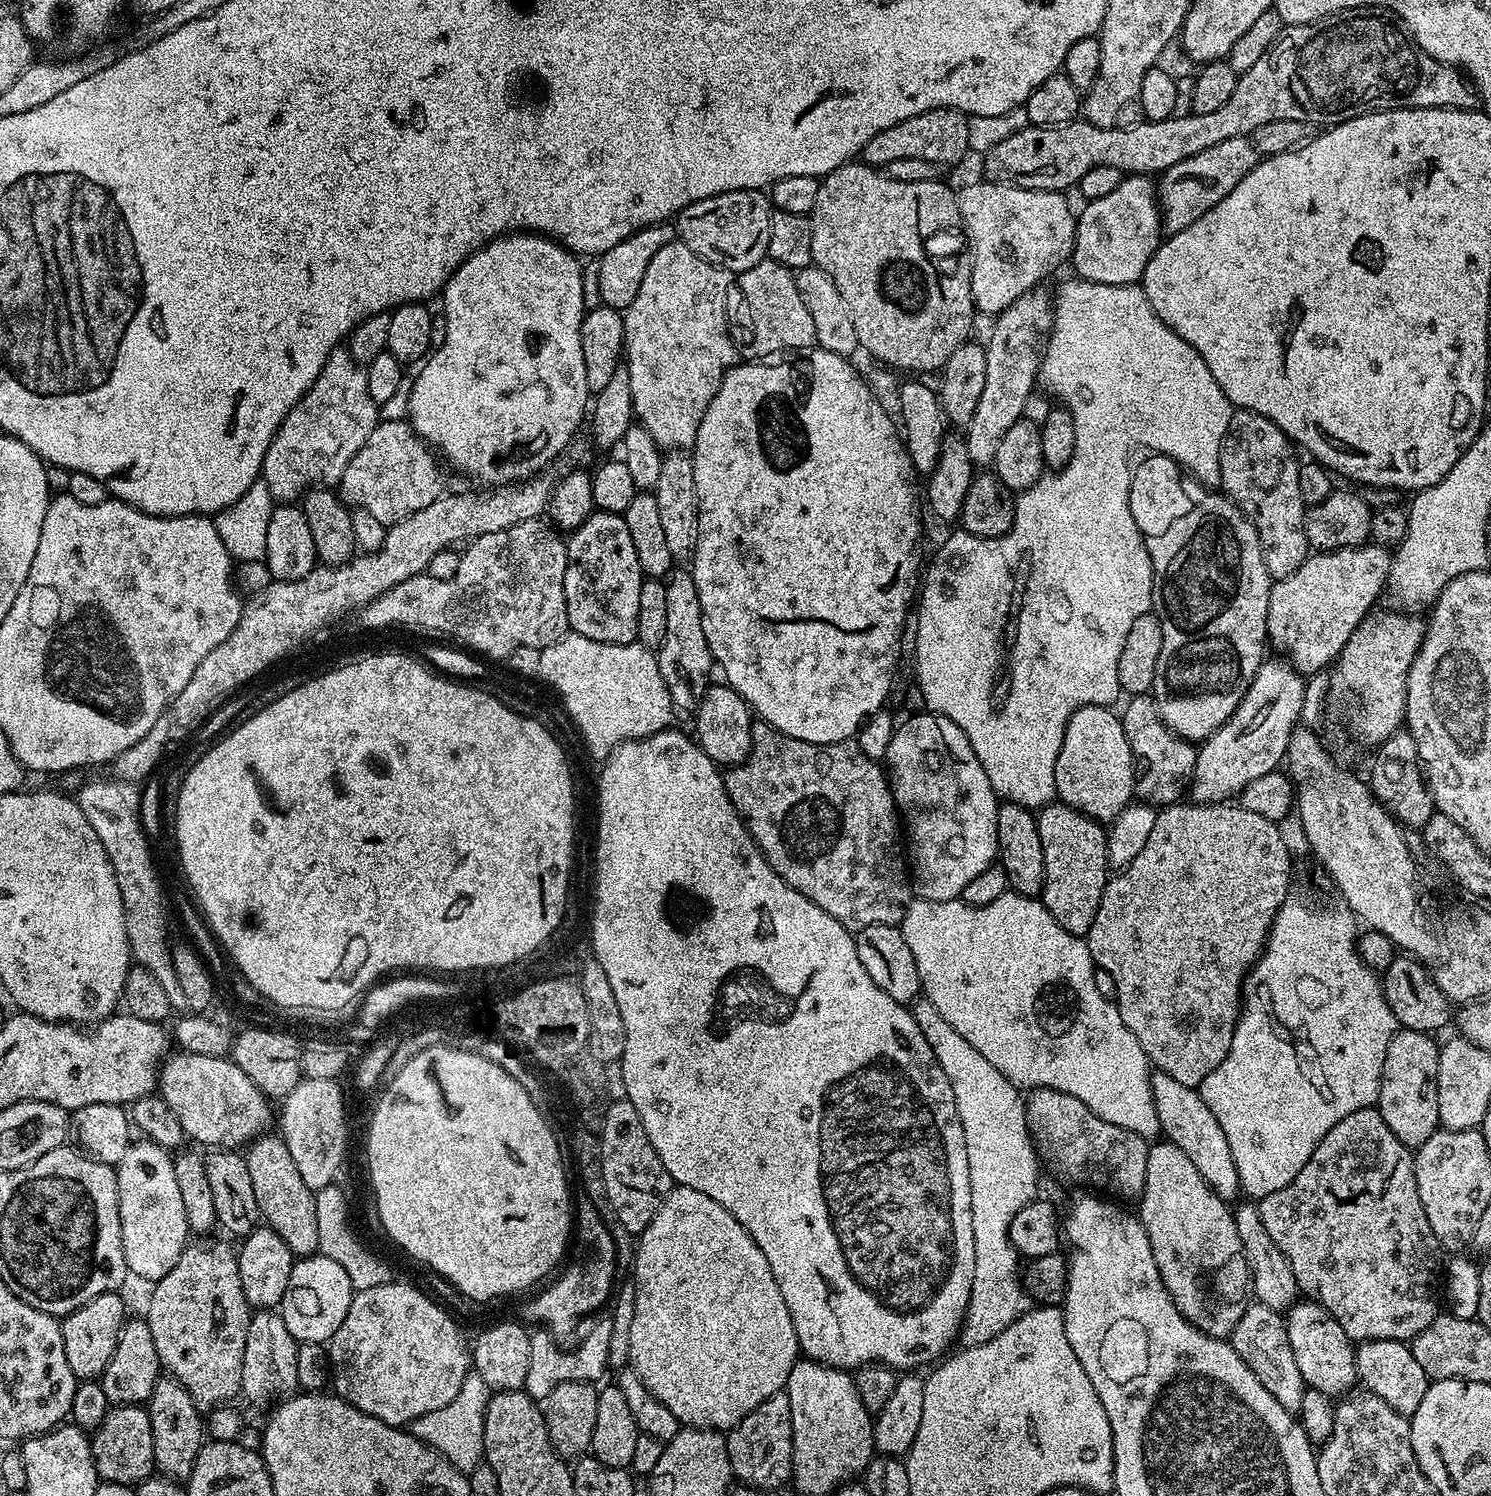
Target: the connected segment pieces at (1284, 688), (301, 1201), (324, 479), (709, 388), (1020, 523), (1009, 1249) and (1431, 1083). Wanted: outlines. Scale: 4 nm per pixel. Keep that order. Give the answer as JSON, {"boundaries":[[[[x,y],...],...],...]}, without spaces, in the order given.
{"boundaries":[[[[1265,659],[1260,669],[1254,674],[1254,682],[1246,690],[1242,702],[1230,714],[1230,718],[1221,726],[1214,735],[1199,745],[1196,754],[1196,765],[1190,785],[1190,796],[1198,804],[1223,804],[1239,797],[1240,791],[1254,778],[1262,778],[1262,774],[1270,774],[1277,771],[1285,763],[1288,755],[1288,742],[1292,737],[1292,731],[1298,726],[1296,719],[1301,719],[1304,710],[1304,690],[1306,680],[1297,672],[1287,659]]],[[[265,1134],[256,1137],[247,1145],[243,1153],[246,1170],[250,1170],[250,1183],[254,1186],[254,1199],[258,1201],[263,1223],[290,1246],[293,1257],[301,1258],[313,1255],[318,1249],[318,1218],[314,1218],[316,1197],[313,1189],[302,1182],[290,1150],[279,1134]]],[[[343,347],[335,348],[326,366],[322,366],[314,386],[310,386],[308,393],[295,404],[290,414],[286,414],[280,428],[272,435],[272,441],[266,450],[262,478],[273,501],[296,502],[309,488],[339,485],[346,466],[350,466],[350,458],[354,458],[354,454],[362,450],[362,442],[370,438],[377,423],[378,406],[374,398],[370,398],[370,390],[366,390],[365,369]]],[[[675,242],[662,246],[652,258],[650,264],[646,267],[646,274],[643,275],[642,286],[639,287],[638,296],[631,302],[630,306],[622,312],[624,317],[624,356],[629,366],[630,372],[630,389],[633,395],[633,410],[635,419],[639,426],[631,427],[625,434],[622,443],[622,459],[624,465],[629,468],[630,475],[634,478],[634,486],[637,490],[655,490],[658,486],[658,478],[662,474],[662,462],[664,456],[660,448],[664,448],[665,453],[678,452],[681,450],[691,450],[696,447],[696,435],[698,426],[710,406],[714,402],[714,394],[722,386],[722,378],[737,363],[736,348],[732,345],[732,336],[728,333],[728,287],[734,284],[733,273],[727,272],[725,268],[719,268],[717,264],[712,264],[708,260],[702,259],[694,250],[690,250],[686,245]]],[[[1071,278],[1054,292],[1054,315],[1052,330],[1047,337],[1042,359],[1040,361],[1039,383],[1063,407],[1076,417],[1076,445],[1074,454],[1066,467],[1055,474],[1045,474],[1034,487],[1021,492],[1014,500],[1012,529],[1004,536],[982,538],[969,536],[963,530],[957,530],[953,536],[944,540],[944,545],[936,552],[932,565],[927,565],[926,579],[918,596],[920,613],[916,616],[916,676],[920,679],[919,693],[922,704],[929,712],[937,712],[940,716],[950,718],[962,734],[970,742],[978,762],[982,762],[982,770],[986,770],[986,778],[990,778],[990,786],[996,791],[1001,801],[1009,804],[1021,804],[1024,808],[1039,810],[1057,799],[1054,766],[1058,758],[1058,750],[1064,745],[1064,735],[1068,720],[1079,708],[1086,706],[1102,706],[1112,708],[1115,700],[1122,696],[1118,682],[1118,658],[1122,658],[1122,646],[1126,646],[1126,634],[1130,634],[1130,626],[1134,626],[1134,618],[1142,618],[1153,607],[1152,602],[1152,563],[1150,554],[1144,545],[1144,535],[1134,522],[1134,514],[1130,514],[1128,499],[1130,498],[1130,478],[1133,465],[1128,464],[1128,451],[1141,444],[1152,454],[1167,454],[1195,475],[1201,482],[1219,481],[1220,451],[1230,426],[1230,418],[1234,406],[1222,394],[1222,386],[1214,382],[1214,374],[1210,374],[1210,366],[1202,362],[1198,350],[1190,346],[1158,314],[1154,314],[1154,306],[1146,298],[1140,284],[1099,284],[1079,278]]],[[[917,999],[910,1011],[914,1022],[918,1022],[918,1030],[926,1034],[926,1042],[930,1042],[930,1050],[934,1050],[934,1058],[938,1058],[938,1066],[942,1066],[950,1082],[950,1090],[954,1090],[954,1102],[966,1138],[966,1154],[970,1166],[970,1218],[974,1222],[974,1282],[958,1340],[964,1348],[973,1348],[982,1346],[982,1342],[990,1342],[990,1338],[998,1338],[998,1334],[1002,1334],[1002,1330],[1006,1330],[1010,1322],[1022,1318],[1022,1314],[1033,1307],[1034,1301],[1024,1289],[1022,1276],[1018,1271],[1022,1260],[1012,1245],[1008,1231],[1018,1210],[1037,1199],[1036,1179],[1040,1176],[1036,1169],[1038,1153],[1028,1134],[1028,1119],[1024,1113],[1026,1100],[1021,1089],[1015,1088],[1001,1072],[994,1070],[994,1066],[990,1066],[990,1062],[986,1062],[986,1058],[982,1058],[982,1054],[978,1054],[978,1050],[974,1050],[974,1046],[970,1046],[970,1042],[966,1042],[966,1038],[962,1038],[962,1034],[958,1034],[958,1030],[954,1030],[954,1026],[950,1026],[946,1018],[942,1018],[942,1014],[938,1014],[929,1000]]],[[[1400,1030],[1392,1037],[1390,1046],[1384,1049],[1384,1061],[1378,1077],[1380,1093],[1377,1094],[1375,1103],[1378,1105],[1382,1118],[1390,1130],[1394,1130],[1394,1138],[1413,1150],[1420,1148],[1430,1134],[1434,1134],[1440,1128],[1438,1118],[1438,1086],[1436,1075],[1438,1074],[1438,1058],[1440,1048],[1435,1044],[1433,1037],[1426,1032],[1410,1032]]]]}

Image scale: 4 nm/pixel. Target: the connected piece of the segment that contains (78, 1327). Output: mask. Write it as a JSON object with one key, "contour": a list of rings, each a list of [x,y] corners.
{"contour":[[[119,1291],[98,1294],[98,1298],[86,1302],[81,1308],[60,1320],[62,1346],[66,1346],[66,1362],[70,1362],[70,1370],[76,1376],[77,1381],[95,1381],[106,1370],[110,1358],[114,1358],[114,1348],[118,1346],[120,1331],[126,1319],[124,1300],[120,1295]]]}

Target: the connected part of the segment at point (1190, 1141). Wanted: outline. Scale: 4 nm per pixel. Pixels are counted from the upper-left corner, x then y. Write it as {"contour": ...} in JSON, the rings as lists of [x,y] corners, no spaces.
{"contour":[[[1153,1071],[1151,1082],[1163,1139],[1178,1146],[1178,1150],[1182,1150],[1182,1154],[1186,1154],[1186,1158],[1194,1162],[1198,1174],[1202,1174],[1202,1178],[1208,1183],[1210,1190],[1218,1194],[1218,1198],[1225,1202],[1235,1201],[1235,1196],[1239,1197],[1242,1192],[1238,1170],[1234,1166],[1234,1158],[1230,1158],[1230,1145],[1226,1143],[1226,1134],[1222,1134],[1222,1126],[1218,1126],[1218,1118],[1210,1114],[1210,1106],[1202,1102],[1197,1089],[1182,1086],[1182,1082],[1170,1078],[1170,1074]]]}

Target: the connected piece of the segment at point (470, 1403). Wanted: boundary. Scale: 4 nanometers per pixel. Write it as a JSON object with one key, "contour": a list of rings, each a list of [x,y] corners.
{"contour":[[[469,1371],[454,1402],[450,1402],[450,1406],[442,1406],[442,1410],[422,1414],[422,1418],[412,1421],[410,1431],[422,1443],[440,1453],[456,1469],[467,1474],[482,1462],[484,1455],[484,1415],[489,1395],[490,1389],[486,1386],[486,1382],[482,1382],[476,1371]]]}

